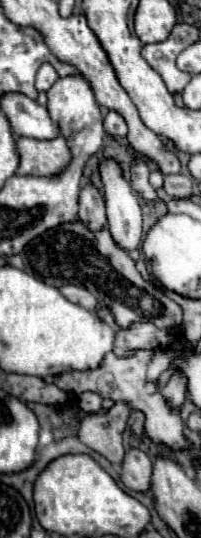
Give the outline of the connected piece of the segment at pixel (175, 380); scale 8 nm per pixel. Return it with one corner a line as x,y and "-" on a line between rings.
173,373
169,383
161,389
163,397
167,399
167,403
173,407
173,399
185,399
185,379
179,373

